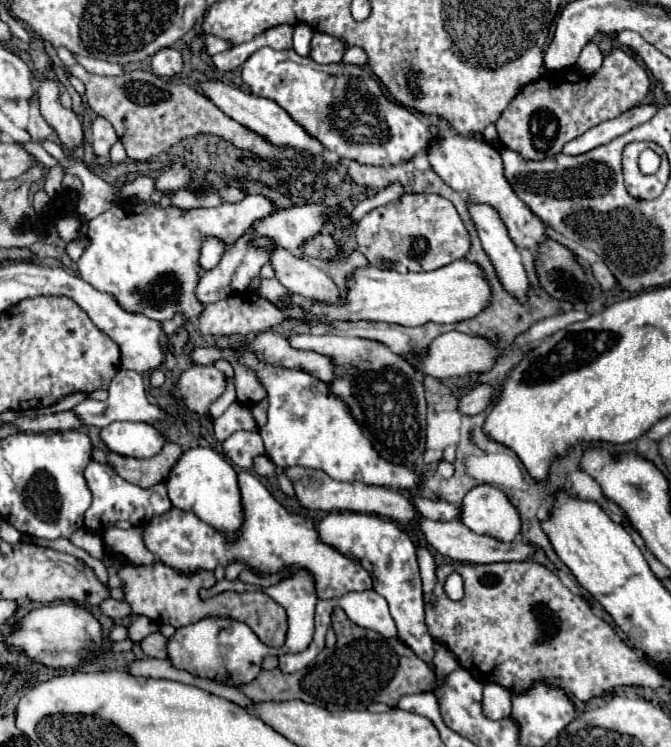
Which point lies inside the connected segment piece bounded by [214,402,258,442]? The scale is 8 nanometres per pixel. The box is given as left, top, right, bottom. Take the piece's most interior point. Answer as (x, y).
(237, 417)

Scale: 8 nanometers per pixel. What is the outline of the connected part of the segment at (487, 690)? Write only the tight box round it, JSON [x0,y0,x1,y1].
[482,684,510,720]

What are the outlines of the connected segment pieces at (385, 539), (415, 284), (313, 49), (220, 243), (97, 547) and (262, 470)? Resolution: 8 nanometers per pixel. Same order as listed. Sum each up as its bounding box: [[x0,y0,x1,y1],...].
[[318,512,432,666],[290,258,492,326],[310,32,346,64],[200,236,226,270],[70,530,104,558],[254,456,274,476]]

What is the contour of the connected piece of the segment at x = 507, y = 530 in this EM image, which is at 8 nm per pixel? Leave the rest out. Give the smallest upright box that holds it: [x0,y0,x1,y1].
[460,484,522,542]

